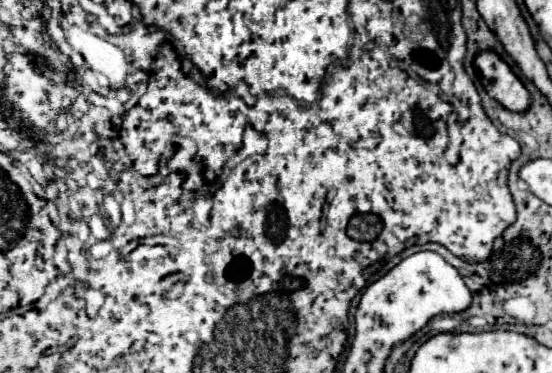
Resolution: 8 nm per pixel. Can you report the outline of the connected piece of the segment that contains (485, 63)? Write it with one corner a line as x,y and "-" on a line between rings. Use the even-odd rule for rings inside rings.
482,52
476,58
478,76
490,98
498,100
508,110
528,110
530,94
524,84
512,74
508,64
494,52

